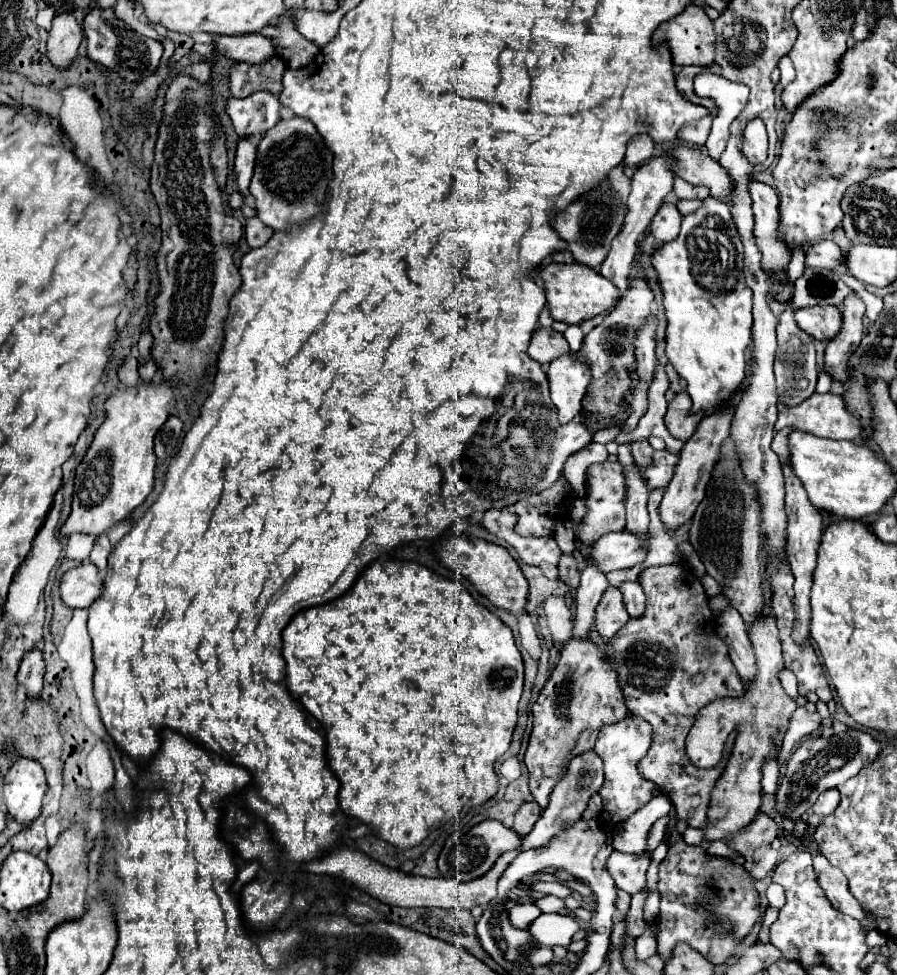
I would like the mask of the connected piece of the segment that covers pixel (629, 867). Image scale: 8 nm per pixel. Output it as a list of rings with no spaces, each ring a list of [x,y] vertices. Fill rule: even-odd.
[[[614,851],[608,859],[608,871],[614,877],[618,889],[626,891],[628,895],[636,895],[646,887],[646,871],[650,861],[650,853],[622,855]]]

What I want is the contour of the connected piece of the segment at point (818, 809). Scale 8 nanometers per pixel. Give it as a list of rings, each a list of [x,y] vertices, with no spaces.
[[[830,789],[830,791],[824,791],[824,793],[818,797],[818,801],[812,805],[812,811],[814,811],[816,815],[820,815],[820,817],[826,817],[826,815],[830,815],[830,813],[838,807],[838,803],[840,803],[838,791],[836,791],[836,789]]]

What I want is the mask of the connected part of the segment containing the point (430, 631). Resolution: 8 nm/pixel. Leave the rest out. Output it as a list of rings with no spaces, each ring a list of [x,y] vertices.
[[[376,561],[362,571],[352,589],[342,597],[326,605],[310,607],[292,617],[282,631],[282,657],[286,661],[286,689],[290,697],[302,703],[302,707],[312,713],[326,731],[326,759],[340,781],[340,809],[370,825],[378,839],[400,849],[416,847],[430,835],[432,829],[454,817],[466,815],[472,807],[482,805],[496,795],[498,777],[494,773],[494,763],[508,751],[512,741],[518,719],[518,701],[522,695],[524,665],[510,627],[506,627],[484,605],[476,603],[462,583],[444,579],[414,561]]]

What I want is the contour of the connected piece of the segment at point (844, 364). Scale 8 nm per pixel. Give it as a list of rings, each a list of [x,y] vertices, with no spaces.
[[[856,295],[846,297],[842,317],[844,317],[842,331],[828,343],[828,347],[824,351],[824,369],[840,385],[844,385],[850,379],[848,359],[856,351],[856,347],[860,345],[860,339],[862,339],[862,331],[864,331],[862,299]]]

